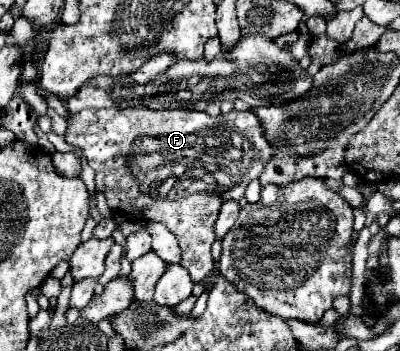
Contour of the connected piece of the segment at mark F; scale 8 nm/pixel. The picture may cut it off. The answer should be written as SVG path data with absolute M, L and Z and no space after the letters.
M129 106L129 108L107 108L107 110L81 110L79 114L71 114L69 118L69 128L67 128L67 142L73 144L75 148L81 148L87 156L87 164L95 170L95 182L97 182L97 190L105 194L107 198L107 206L115 212L123 212L131 218L145 218L145 220L153 220L153 222L161 222L169 228L171 234L175 234L179 248L181 248L181 260L179 264L183 268L187 268L187 272L191 274L193 282L201 282L207 274L211 274L211 270L215 268L213 258L211 258L211 244L215 242L215 232L213 232L213 224L219 216L221 206L227 200L241 200L245 194L245 188L251 180L259 178L261 170L263 170L263 162L267 162L267 158L271 158L271 146L269 142L263 138L263 128L259 126L259 120L255 118L255 114L251 110L245 112L229 112L229 114L219 114L219 116L209 116L207 112L199 112L199 110L149 110L149 108L137 108L137 106Z

